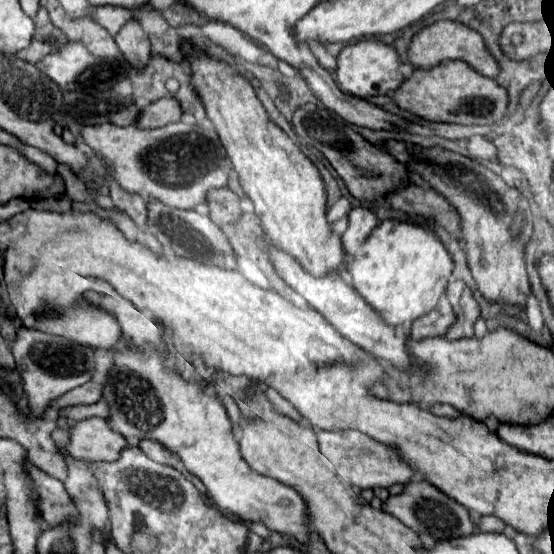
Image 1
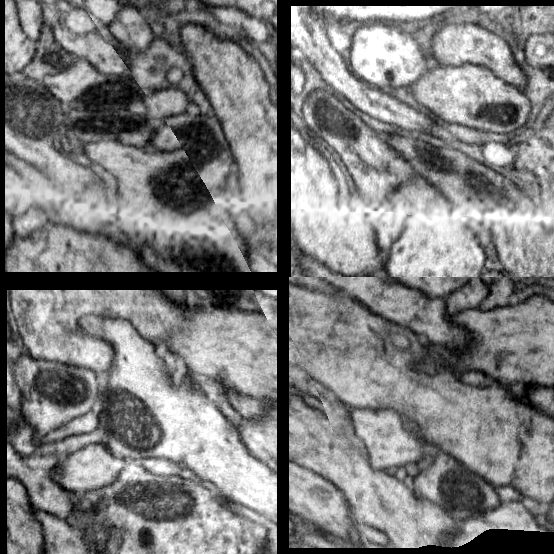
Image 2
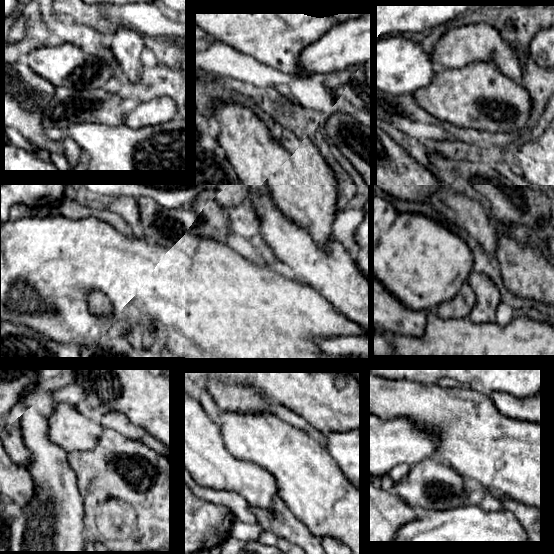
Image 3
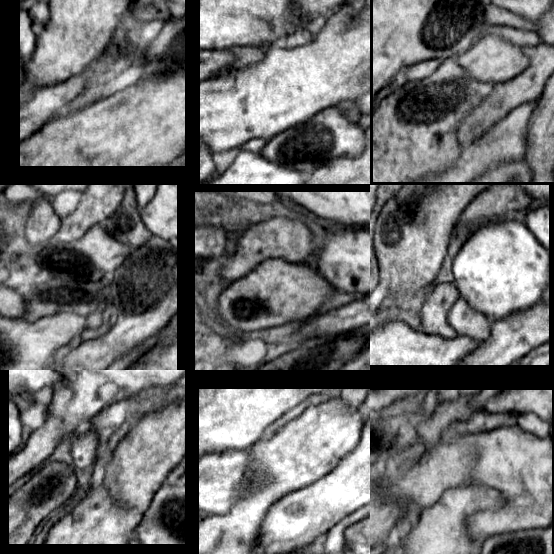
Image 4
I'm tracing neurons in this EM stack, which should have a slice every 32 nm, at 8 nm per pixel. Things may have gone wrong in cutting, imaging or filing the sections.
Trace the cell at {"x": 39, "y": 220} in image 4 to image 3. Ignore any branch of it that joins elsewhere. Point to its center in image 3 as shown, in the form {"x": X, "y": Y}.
{"x": 127, "y": 45}

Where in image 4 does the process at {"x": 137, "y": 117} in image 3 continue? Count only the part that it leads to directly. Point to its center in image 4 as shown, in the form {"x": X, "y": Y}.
{"x": 2, "y": 301}

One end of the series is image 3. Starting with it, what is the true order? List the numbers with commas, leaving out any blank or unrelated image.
3, 1, 2, 4

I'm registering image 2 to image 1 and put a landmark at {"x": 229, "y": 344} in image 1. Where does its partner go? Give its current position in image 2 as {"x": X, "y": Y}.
{"x": 246, "y": 374}

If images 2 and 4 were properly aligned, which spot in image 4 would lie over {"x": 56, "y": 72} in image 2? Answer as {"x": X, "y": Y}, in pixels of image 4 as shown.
{"x": 120, "y": 239}

